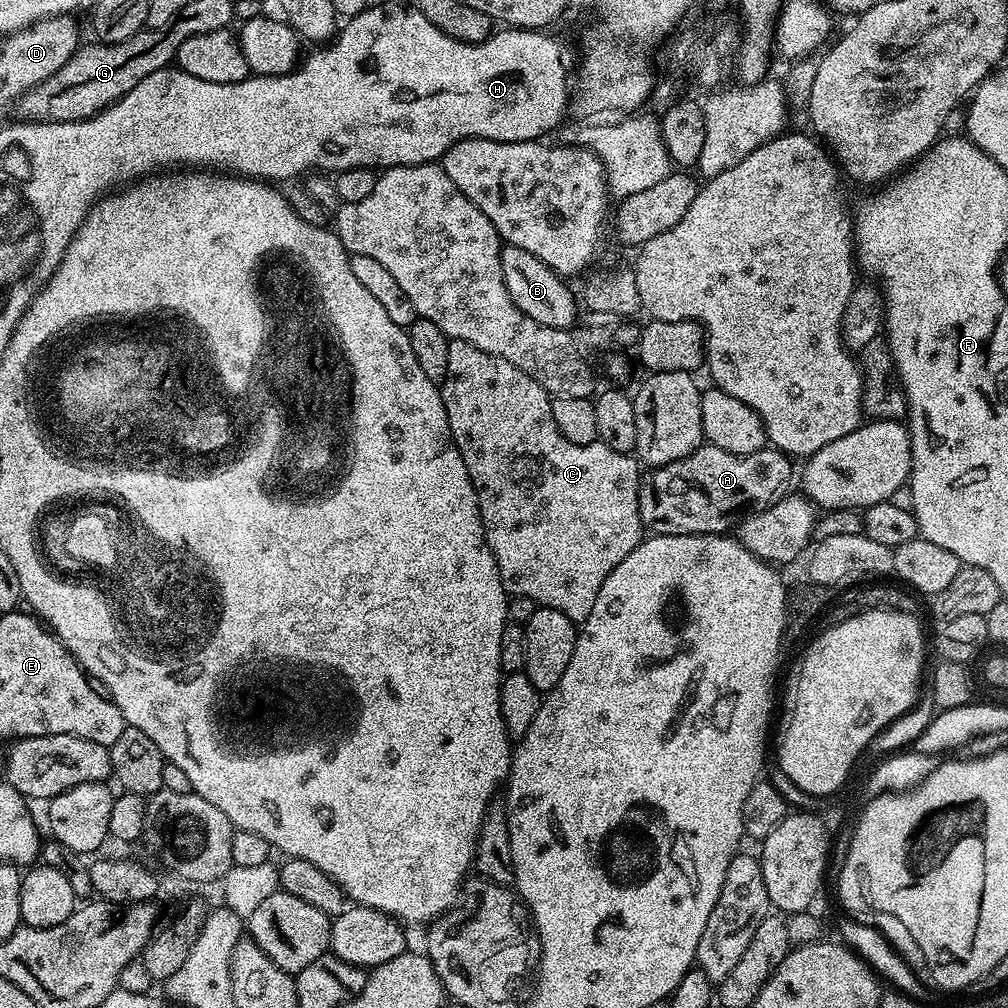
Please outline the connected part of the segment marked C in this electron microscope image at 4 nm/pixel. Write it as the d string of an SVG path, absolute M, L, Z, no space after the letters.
M449 339L450 355L446 358L446 378L439 385L440 397L446 406L446 414L450 422L450 434L462 454L462 462L466 462L466 470L470 474L470 482L476 491L478 506L480 507L480 521L484 524L484 537L490 546L490 550L496 559L500 585L504 587L508 596L521 596L522 598L534 598L538 606L553 608L566 618L574 622L582 622L594 610L594 602L598 598L598 590L602 590L602 582L610 578L610 570L640 545L646 529L638 514L638 490L642 479L642 468L635 455L610 450L610 446L601 444L587 444L578 446L566 438L554 426L554 414L552 413L552 397L530 374L518 370L506 358L498 358L494 354L486 354L486 350L478 350L478 346L470 346L470 342Z

